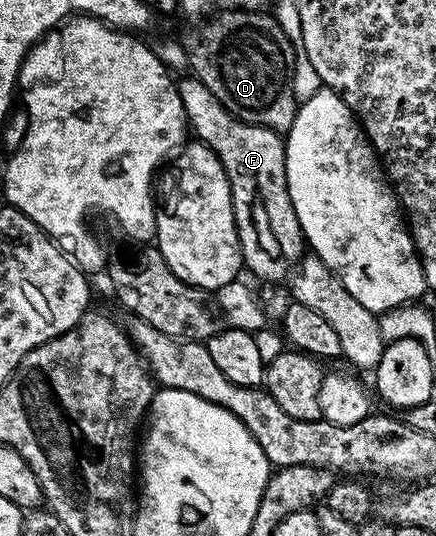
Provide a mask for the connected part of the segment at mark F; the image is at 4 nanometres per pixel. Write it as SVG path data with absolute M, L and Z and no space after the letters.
M183 76L177 82L181 104L187 113L187 125L190 133L198 141L206 144L221 160L225 176L231 185L231 203L235 213L235 227L239 237L239 248L243 256L243 266L251 269L259 278L267 282L279 282L288 277L298 267L305 254L303 229L299 227L297 212L293 200L289 200L287 187L287 148L284 139L278 133L264 126L254 126L234 118L229 111L205 88L201 79L194 76Z

